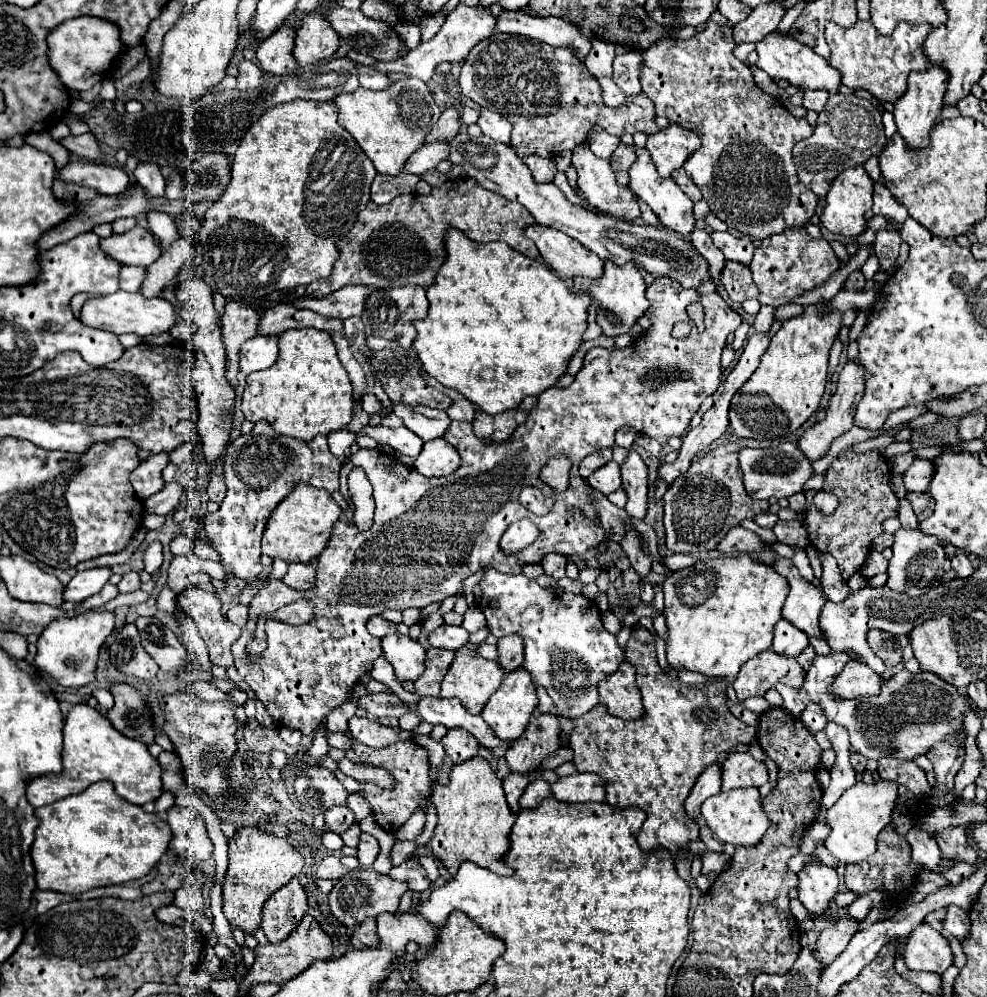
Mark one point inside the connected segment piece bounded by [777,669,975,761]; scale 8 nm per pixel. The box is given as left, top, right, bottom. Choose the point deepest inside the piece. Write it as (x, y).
(913, 711)

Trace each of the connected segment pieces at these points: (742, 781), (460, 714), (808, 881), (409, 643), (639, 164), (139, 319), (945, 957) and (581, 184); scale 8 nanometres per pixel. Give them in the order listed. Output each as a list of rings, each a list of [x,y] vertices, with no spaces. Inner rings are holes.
[[[729,753],[721,763],[721,775],[723,791],[737,787],[761,787],[767,783],[767,769],[763,761],[753,759],[749,753]]]
[[[421,697],[417,703],[417,713],[423,721],[431,725],[445,725],[447,729],[461,727],[479,739],[481,745],[491,749],[497,757],[503,757],[507,751],[507,743],[497,739],[489,725],[481,715],[471,715],[459,699],[443,699],[443,697]]]
[[[809,855],[803,871],[797,873],[799,901],[809,909],[811,915],[823,915],[833,895],[837,893],[839,877],[833,867],[827,867],[815,855]]]
[[[385,635],[383,657],[393,665],[397,681],[415,681],[425,669],[425,647],[409,635]]]
[[[635,149],[635,163],[629,167],[629,189],[641,197],[661,219],[661,223],[681,235],[689,235],[693,231],[695,219],[693,219],[693,203],[689,197],[679,189],[679,185],[671,177],[661,177],[655,171],[655,165],[651,163],[651,155],[647,149]]]
[[[117,291],[113,295],[105,295],[105,297],[97,297],[97,299],[89,299],[85,301],[81,313],[77,315],[79,321],[83,321],[87,327],[97,327],[103,331],[113,331],[115,335],[123,335],[123,333],[135,333],[135,335],[157,335],[157,333],[165,333],[173,323],[175,323],[175,309],[169,301],[155,297],[155,299],[143,299],[143,295],[139,293],[127,293],[127,291]]]
[[[921,923],[909,935],[903,959],[913,971],[931,971],[941,975],[953,963],[953,953],[949,941],[939,931],[927,923]]]
[[[587,141],[573,149],[571,165],[577,169],[577,175],[579,175],[577,187],[579,187],[579,191],[583,193],[583,197],[587,199],[587,203],[591,207],[595,207],[597,211],[603,211],[603,213],[611,213],[611,215],[623,217],[623,219],[637,219],[637,217],[641,217],[641,211],[639,211],[639,205],[637,205],[633,193],[627,187],[619,187],[617,185],[615,173],[611,169],[609,161],[595,157],[593,151],[589,149],[589,143]]]

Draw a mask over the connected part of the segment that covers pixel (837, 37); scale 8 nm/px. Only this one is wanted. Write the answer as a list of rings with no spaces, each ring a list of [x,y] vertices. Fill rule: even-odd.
[[[857,21],[849,29],[839,27],[837,23],[827,23],[825,37],[831,47],[829,63],[841,73],[841,83],[851,89],[867,89],[883,103],[895,103],[903,91],[907,91],[907,75],[911,71],[923,71],[927,63],[927,55],[923,55],[923,43],[933,27],[927,25],[907,25],[899,23],[899,27],[889,35],[877,35],[871,21]]]

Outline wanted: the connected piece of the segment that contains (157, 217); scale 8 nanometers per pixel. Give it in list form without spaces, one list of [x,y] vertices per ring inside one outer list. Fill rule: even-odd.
[[[149,211],[147,221],[149,221],[149,231],[155,233],[155,237],[159,237],[161,253],[165,253],[173,245],[175,237],[179,237],[175,219],[167,213],[161,213],[161,211]]]

